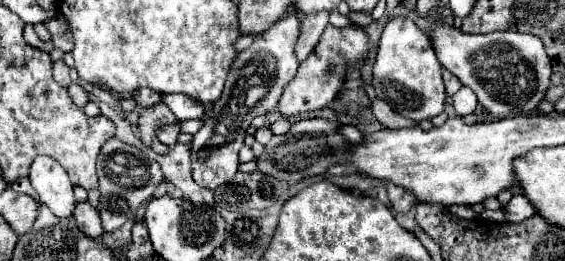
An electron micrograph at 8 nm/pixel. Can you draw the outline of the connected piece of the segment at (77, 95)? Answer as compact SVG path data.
M70 83L68 95L70 95L70 99L72 99L78 107L84 107L84 105L88 103L88 93L84 91L84 87L82 87L80 83Z

